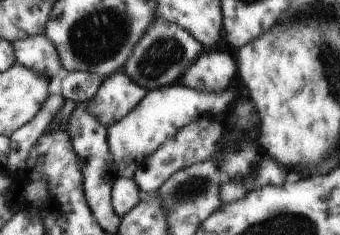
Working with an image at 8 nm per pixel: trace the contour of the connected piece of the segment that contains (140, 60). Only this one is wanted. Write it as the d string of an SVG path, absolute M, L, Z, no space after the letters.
M157 16L153 23L146 27L145 33L139 38L133 53L121 70L126 72L136 84L143 86L150 92L178 83L183 73L203 52L202 44L186 28L179 27L179 24L168 22Z

